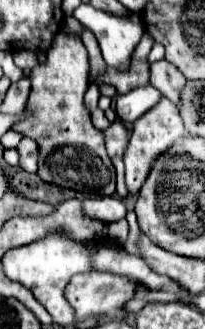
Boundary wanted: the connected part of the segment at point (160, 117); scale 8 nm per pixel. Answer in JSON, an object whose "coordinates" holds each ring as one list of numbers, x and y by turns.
{"coordinates":[[163,98,153,110,149,110,143,118,139,118,133,124,133,134,131,134,131,140,129,140,129,146,125,150,125,158,123,158,123,162,125,162,125,184,127,184,127,190,131,196,135,196,139,192,139,188,143,186,143,182,151,170,153,160,161,152,165,152,173,142,183,138,185,134,187,134,187,130,183,128,179,110,167,98]]}

